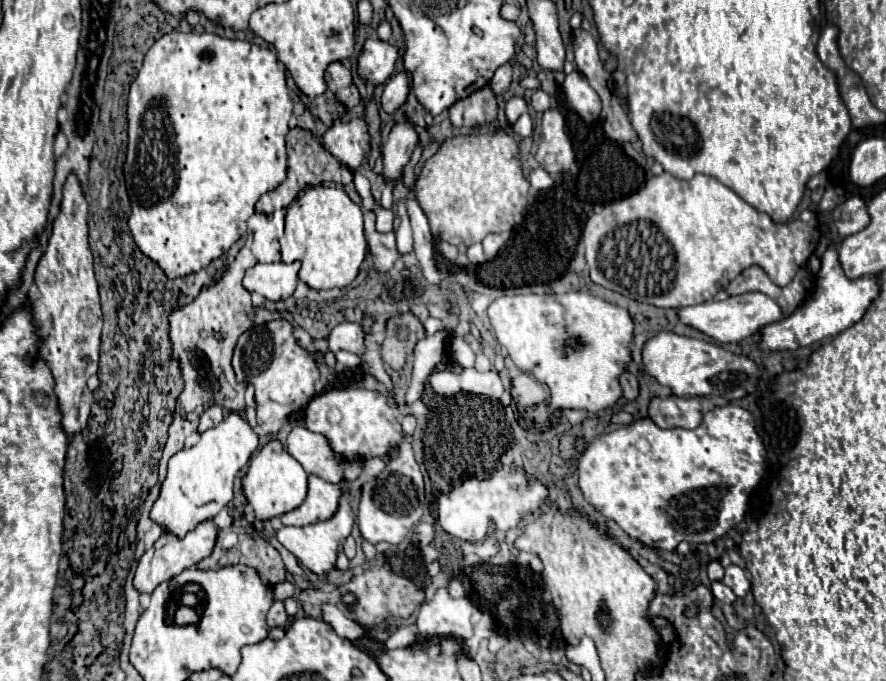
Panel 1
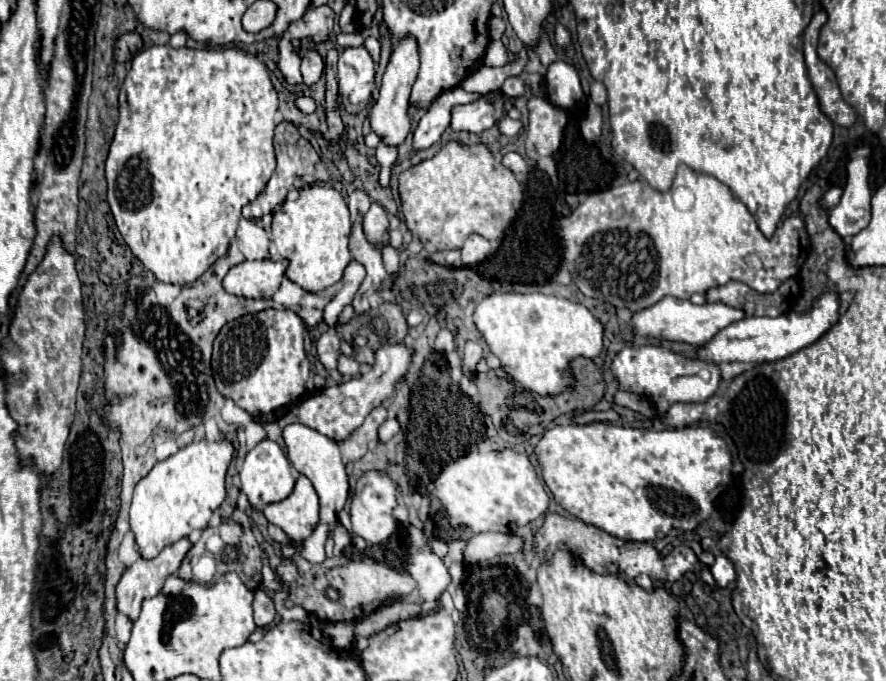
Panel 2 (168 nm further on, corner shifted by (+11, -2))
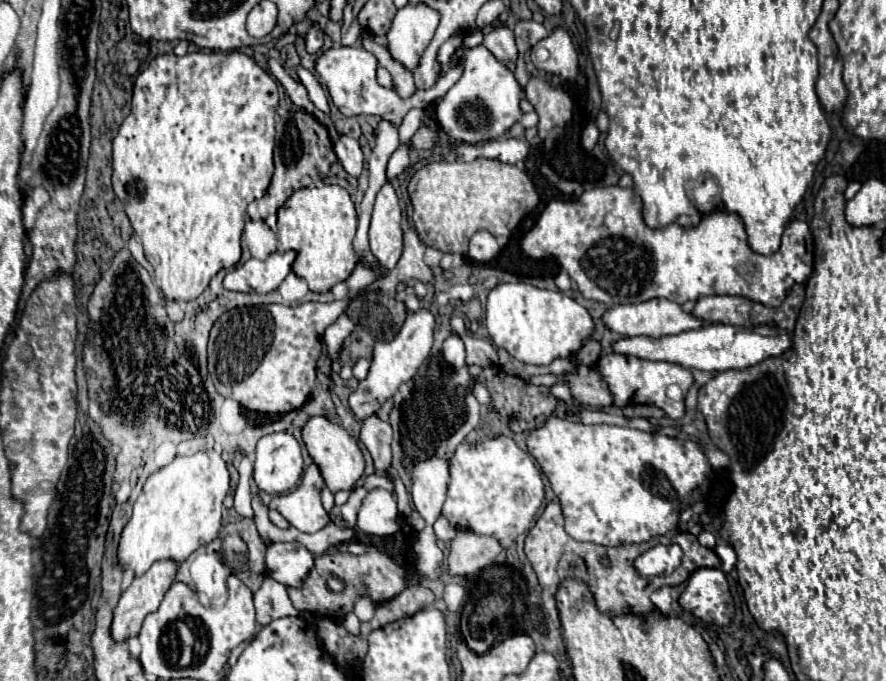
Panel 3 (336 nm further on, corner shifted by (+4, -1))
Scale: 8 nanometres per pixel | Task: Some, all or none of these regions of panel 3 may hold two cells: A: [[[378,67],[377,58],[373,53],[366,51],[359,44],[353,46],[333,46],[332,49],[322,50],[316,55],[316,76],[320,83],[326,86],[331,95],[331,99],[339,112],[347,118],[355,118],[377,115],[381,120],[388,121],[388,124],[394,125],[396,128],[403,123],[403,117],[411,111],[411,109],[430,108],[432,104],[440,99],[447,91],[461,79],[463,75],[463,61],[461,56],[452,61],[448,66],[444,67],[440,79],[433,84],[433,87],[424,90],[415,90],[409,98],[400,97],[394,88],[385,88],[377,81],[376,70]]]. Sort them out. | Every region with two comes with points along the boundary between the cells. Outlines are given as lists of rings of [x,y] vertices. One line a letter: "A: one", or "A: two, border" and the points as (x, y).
A: one

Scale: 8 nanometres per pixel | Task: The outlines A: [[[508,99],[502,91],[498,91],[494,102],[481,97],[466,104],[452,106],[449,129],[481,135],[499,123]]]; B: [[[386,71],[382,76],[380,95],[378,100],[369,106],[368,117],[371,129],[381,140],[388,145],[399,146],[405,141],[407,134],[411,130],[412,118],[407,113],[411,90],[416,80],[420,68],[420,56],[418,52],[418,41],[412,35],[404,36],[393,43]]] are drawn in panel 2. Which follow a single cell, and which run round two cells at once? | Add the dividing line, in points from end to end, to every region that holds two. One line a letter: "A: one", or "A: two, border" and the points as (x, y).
A: one
B: one

